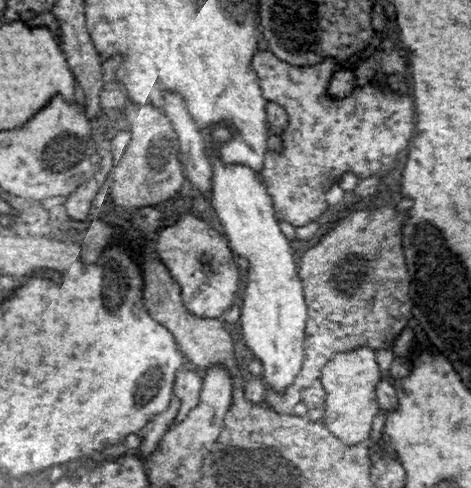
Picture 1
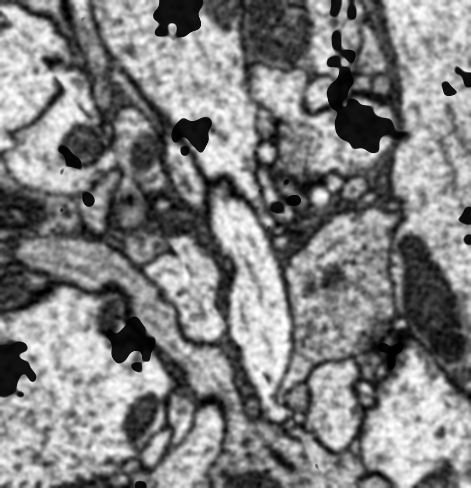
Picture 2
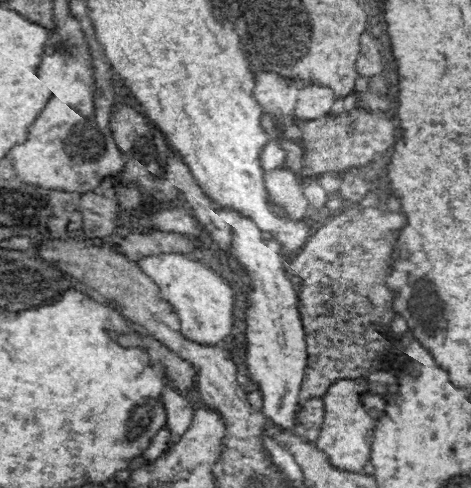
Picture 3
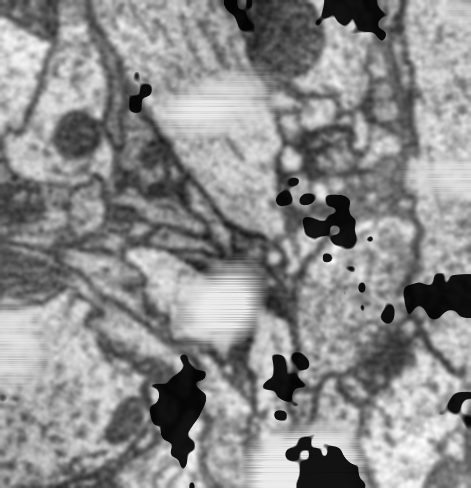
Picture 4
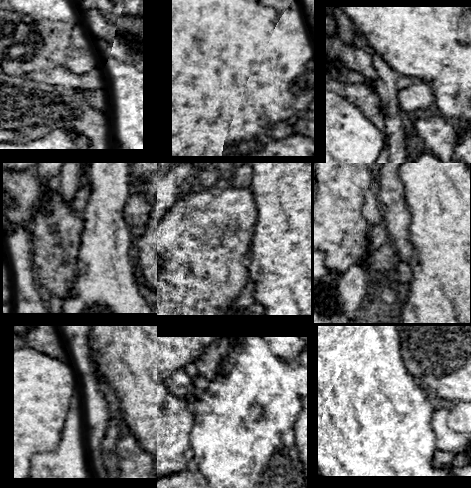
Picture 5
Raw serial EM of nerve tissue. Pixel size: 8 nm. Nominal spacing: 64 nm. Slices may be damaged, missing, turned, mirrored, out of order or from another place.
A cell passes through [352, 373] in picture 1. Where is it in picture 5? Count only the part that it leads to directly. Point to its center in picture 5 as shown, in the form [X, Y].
[162, 447]

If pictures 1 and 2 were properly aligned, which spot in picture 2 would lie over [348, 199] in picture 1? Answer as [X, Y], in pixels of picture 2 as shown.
[333, 202]

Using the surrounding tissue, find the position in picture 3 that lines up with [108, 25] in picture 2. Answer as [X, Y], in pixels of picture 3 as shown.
[105, 28]

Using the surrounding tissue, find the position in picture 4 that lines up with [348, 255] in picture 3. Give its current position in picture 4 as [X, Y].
[357, 262]

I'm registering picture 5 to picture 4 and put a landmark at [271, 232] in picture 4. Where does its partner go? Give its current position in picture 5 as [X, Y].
[431, 64]

